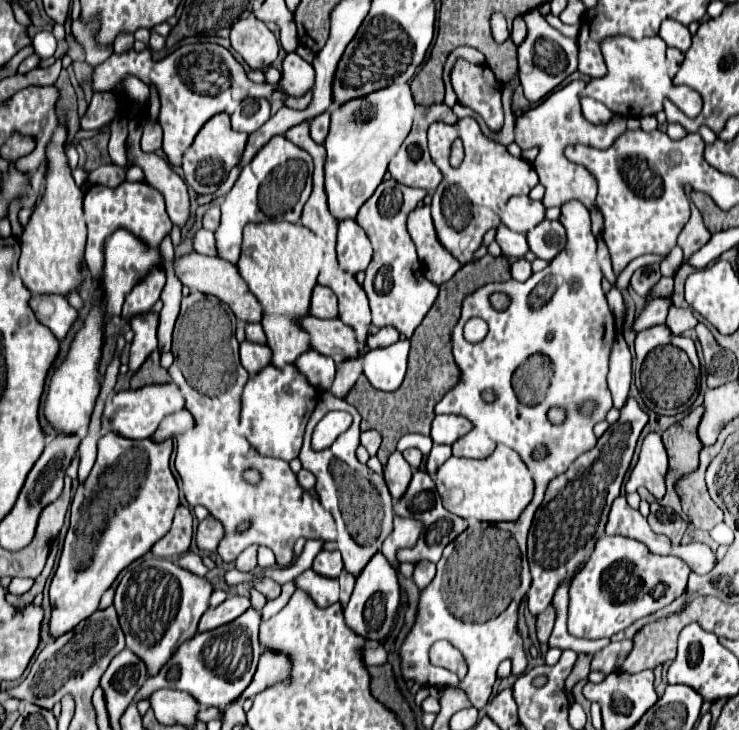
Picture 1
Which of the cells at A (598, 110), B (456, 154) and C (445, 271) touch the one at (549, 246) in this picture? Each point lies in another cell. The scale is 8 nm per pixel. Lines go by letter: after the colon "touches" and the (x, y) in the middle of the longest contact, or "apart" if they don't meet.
A: apart
B: apart
C: apart

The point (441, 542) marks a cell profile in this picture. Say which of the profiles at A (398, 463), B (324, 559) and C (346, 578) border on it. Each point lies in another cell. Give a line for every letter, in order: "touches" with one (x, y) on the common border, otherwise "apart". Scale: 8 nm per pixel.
A: touches (407, 488)
B: apart
C: apart

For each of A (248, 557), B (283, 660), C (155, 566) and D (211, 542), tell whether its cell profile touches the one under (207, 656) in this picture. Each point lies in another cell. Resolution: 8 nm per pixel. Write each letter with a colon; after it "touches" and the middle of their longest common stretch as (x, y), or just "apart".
A: apart
B: touches (253, 674)
C: touches (175, 651)
D: apart

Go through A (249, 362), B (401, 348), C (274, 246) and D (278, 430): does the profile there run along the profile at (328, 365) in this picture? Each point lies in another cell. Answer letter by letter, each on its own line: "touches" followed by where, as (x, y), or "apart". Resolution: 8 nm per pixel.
A: apart
B: apart
C: touches (301, 354)
D: touches (307, 377)

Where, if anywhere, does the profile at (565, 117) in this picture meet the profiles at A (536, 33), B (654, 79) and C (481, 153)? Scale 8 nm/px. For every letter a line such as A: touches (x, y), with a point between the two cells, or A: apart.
A: touches (544, 97)
B: touches (621, 115)
C: touches (535, 171)

